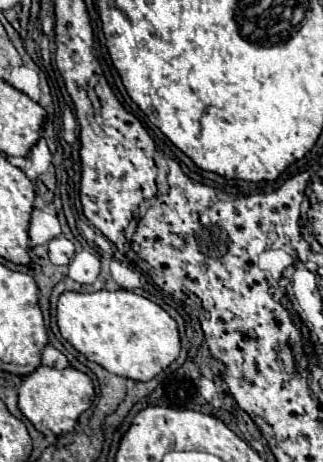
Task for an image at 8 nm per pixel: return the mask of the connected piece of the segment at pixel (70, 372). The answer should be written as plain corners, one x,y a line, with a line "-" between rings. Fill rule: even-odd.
41,365
33,373
23,377
19,385
19,409
39,433
65,435
75,429
77,417
91,407
93,395
95,395
93,383
85,373
73,367
53,369
53,367

